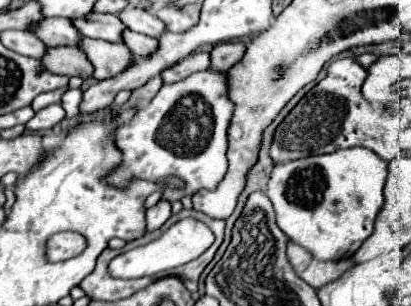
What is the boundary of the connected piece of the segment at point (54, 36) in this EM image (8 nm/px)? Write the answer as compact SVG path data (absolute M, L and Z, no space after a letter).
M42 19L42 23L38 23L38 27L34 27L32 33L38 35L48 47L78 47L82 39L82 35L70 19Z

